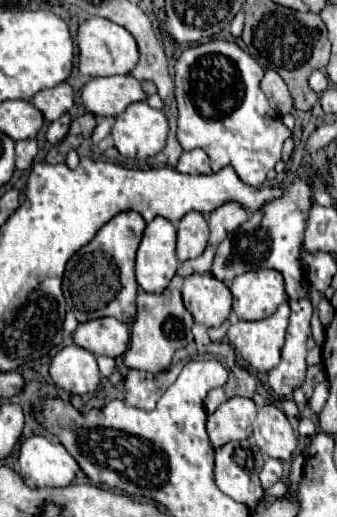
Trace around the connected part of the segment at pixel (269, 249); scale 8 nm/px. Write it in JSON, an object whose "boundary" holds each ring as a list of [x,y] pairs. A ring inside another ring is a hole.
{"boundary":[[[296,179],[280,199],[270,201],[262,209],[250,213],[248,221],[242,223],[238,231],[230,233],[230,237],[226,237],[216,247],[214,261],[208,273],[218,281],[232,281],[234,277],[246,271],[276,269],[284,275],[286,293],[290,299],[307,297],[309,284],[300,263],[300,245],[302,245],[302,233],[306,229],[306,217],[310,205],[312,205],[312,193],[308,181]]]}

